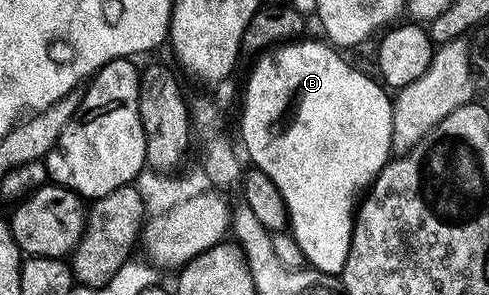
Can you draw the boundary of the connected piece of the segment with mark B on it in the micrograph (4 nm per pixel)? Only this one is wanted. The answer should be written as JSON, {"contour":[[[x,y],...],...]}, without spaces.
{"contour":[[[302,37],[297,41],[283,43],[255,58],[258,60],[255,61],[254,68],[251,69],[250,76],[246,79],[246,88],[242,91],[242,116],[238,119],[238,127],[242,130],[242,143],[246,146],[251,161],[254,162],[251,164],[269,177],[272,185],[276,185],[276,189],[280,191],[280,197],[284,199],[288,216],[288,231],[293,236],[296,245],[299,246],[303,260],[311,268],[338,277],[341,276],[344,261],[348,257],[348,249],[352,241],[352,229],[354,228],[354,216],[360,202],[360,196],[369,188],[376,176],[382,172],[382,168],[392,158],[390,142],[392,141],[392,109],[394,104],[387,88],[373,74],[370,74],[371,76],[365,75],[364,72],[349,67],[338,56],[341,54],[329,42],[317,43],[314,39],[306,38]]]}

